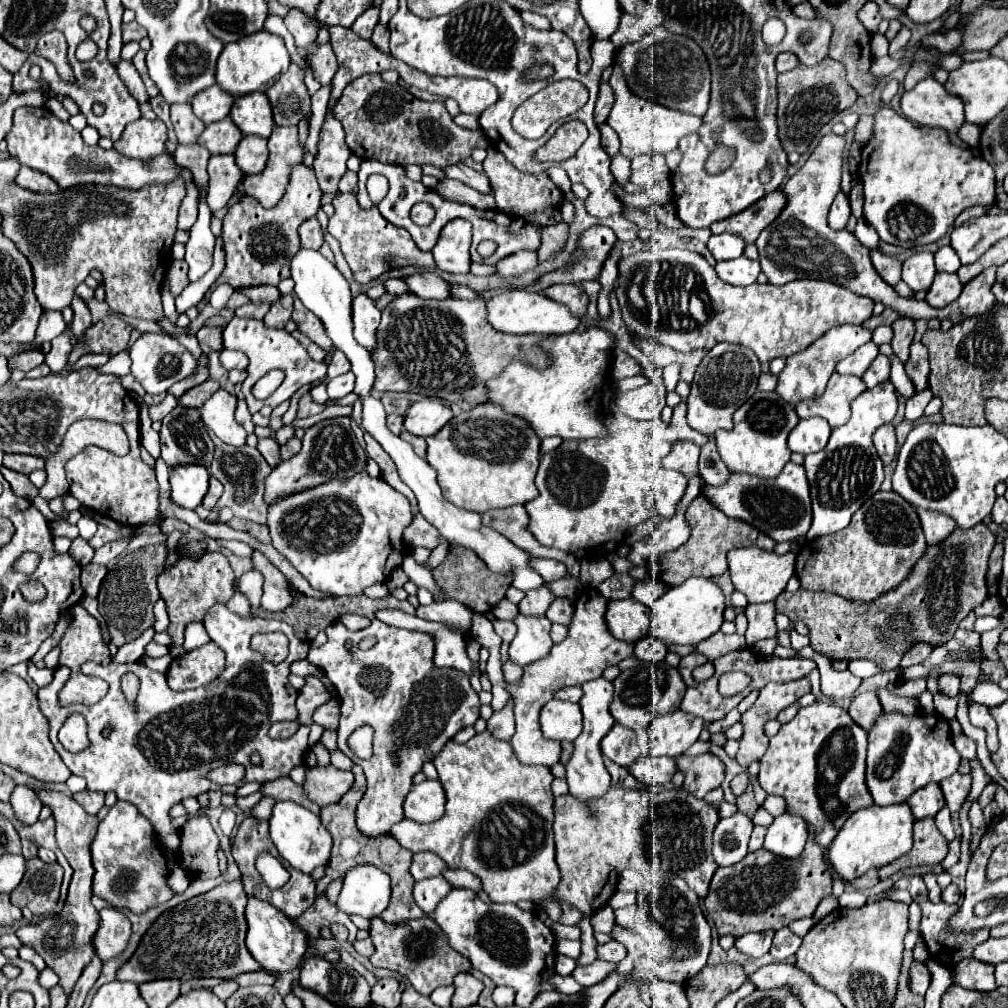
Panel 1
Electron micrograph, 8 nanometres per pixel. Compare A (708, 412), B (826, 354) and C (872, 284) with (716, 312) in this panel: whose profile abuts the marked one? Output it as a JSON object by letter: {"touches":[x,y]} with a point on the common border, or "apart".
{"A":{"touches":[742,346]},"B":{"touches":[822,335]},"C":{"touches":[825,280]}}

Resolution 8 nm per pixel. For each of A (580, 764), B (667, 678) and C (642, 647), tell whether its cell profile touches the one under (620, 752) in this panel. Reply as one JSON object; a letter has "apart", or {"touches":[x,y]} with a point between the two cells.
{"A":{"touches":[602,739]},"B":{"touches":[630,728]},"C":"apart"}

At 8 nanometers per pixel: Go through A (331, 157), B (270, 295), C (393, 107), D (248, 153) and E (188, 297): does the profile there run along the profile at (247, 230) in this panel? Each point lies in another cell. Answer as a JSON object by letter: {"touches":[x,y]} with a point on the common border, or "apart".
{"A":{"touches":[317,181]},"B":{"touches":[257,284]},"C":"apart","D":"apart","E":{"touches":[223,257]}}

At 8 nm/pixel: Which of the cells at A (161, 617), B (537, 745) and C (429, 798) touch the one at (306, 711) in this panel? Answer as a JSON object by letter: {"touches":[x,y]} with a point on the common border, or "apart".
{"A":"apart","B":"apart","C":"apart"}

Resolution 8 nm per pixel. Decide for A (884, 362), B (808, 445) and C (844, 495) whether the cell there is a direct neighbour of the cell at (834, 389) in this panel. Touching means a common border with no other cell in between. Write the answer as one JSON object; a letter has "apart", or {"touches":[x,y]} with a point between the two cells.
{"A":{"touches":[864,382]},"B":{"touches":[819,417]},"C":{"touches":[850,411]}}

